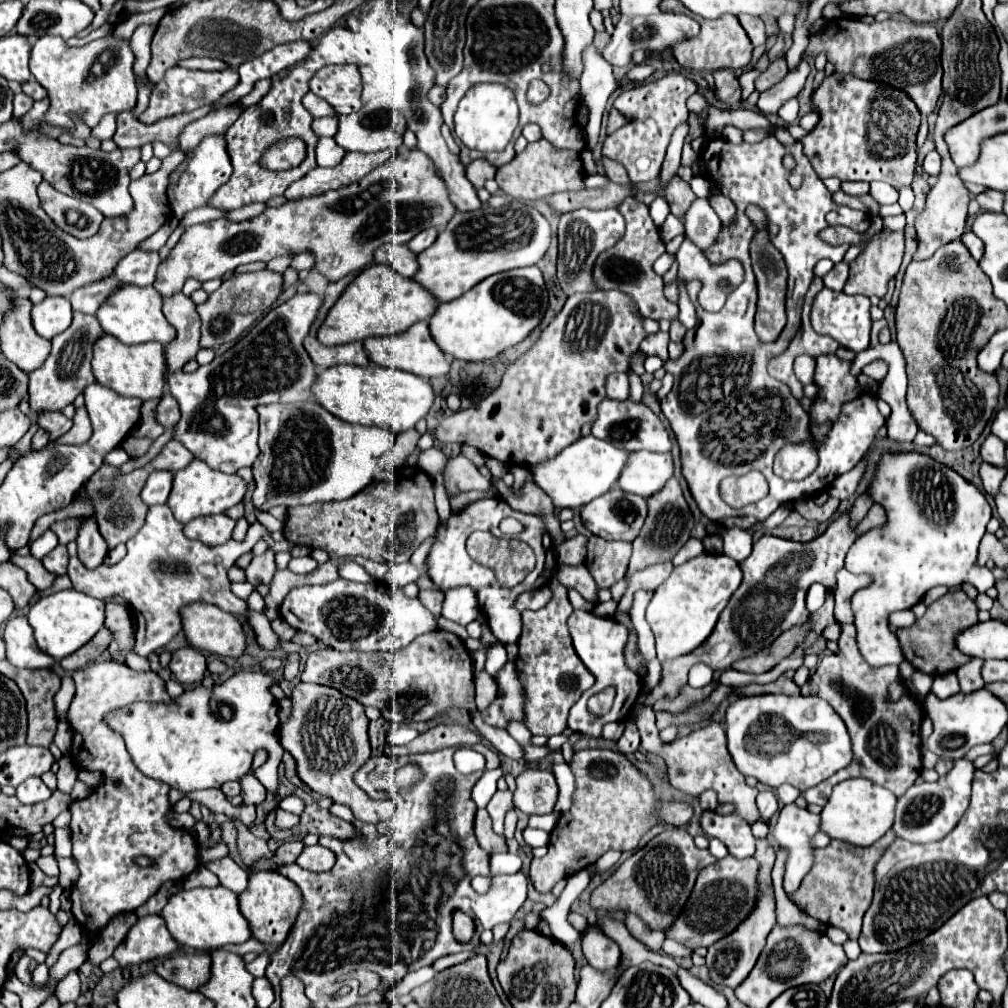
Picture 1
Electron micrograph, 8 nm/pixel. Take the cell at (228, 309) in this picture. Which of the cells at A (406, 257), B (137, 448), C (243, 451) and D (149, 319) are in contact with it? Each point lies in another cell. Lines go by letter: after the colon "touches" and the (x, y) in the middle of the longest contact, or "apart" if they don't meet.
A: apart
B: apart
C: touches (248, 329)
D: apart

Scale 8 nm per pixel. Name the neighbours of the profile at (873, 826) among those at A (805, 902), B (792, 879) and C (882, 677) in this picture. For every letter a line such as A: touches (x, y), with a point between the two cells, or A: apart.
A: touches (856, 844)
B: touches (819, 822)
C: touches (863, 778)

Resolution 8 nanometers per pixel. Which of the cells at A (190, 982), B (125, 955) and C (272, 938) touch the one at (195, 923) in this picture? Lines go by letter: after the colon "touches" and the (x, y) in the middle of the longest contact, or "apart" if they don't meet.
A: touches (194, 950)
B: touches (169, 931)
C: touches (243, 915)

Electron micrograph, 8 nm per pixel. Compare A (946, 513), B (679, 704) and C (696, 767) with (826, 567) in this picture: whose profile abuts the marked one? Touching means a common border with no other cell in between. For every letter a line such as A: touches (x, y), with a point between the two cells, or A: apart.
A: touches (866, 530)
B: touches (670, 695)
C: touches (647, 699)

